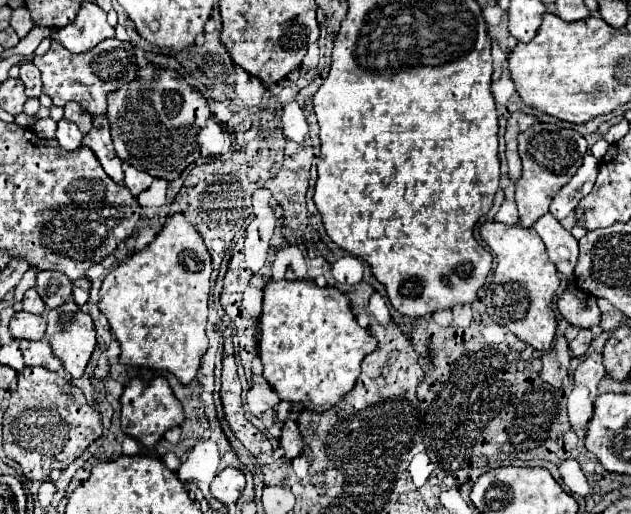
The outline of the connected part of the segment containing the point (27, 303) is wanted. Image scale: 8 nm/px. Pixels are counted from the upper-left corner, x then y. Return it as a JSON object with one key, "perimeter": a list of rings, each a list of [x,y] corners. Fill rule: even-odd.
{"perimeter":[[[35,288],[27,290],[25,296],[23,296],[23,310],[25,312],[33,312],[33,314],[43,314],[45,312],[45,302],[41,300],[41,296],[37,294]]]}

